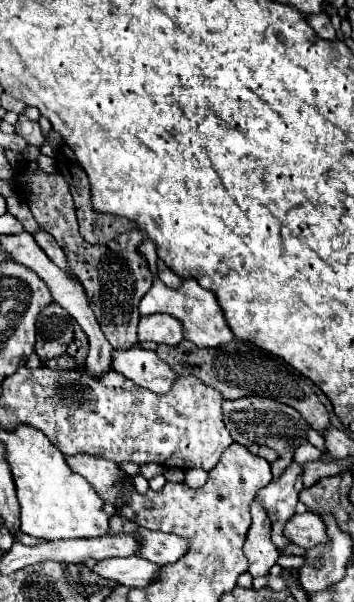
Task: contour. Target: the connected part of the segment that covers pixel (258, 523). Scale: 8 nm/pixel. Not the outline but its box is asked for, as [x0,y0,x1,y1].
[244,504,280,576]

